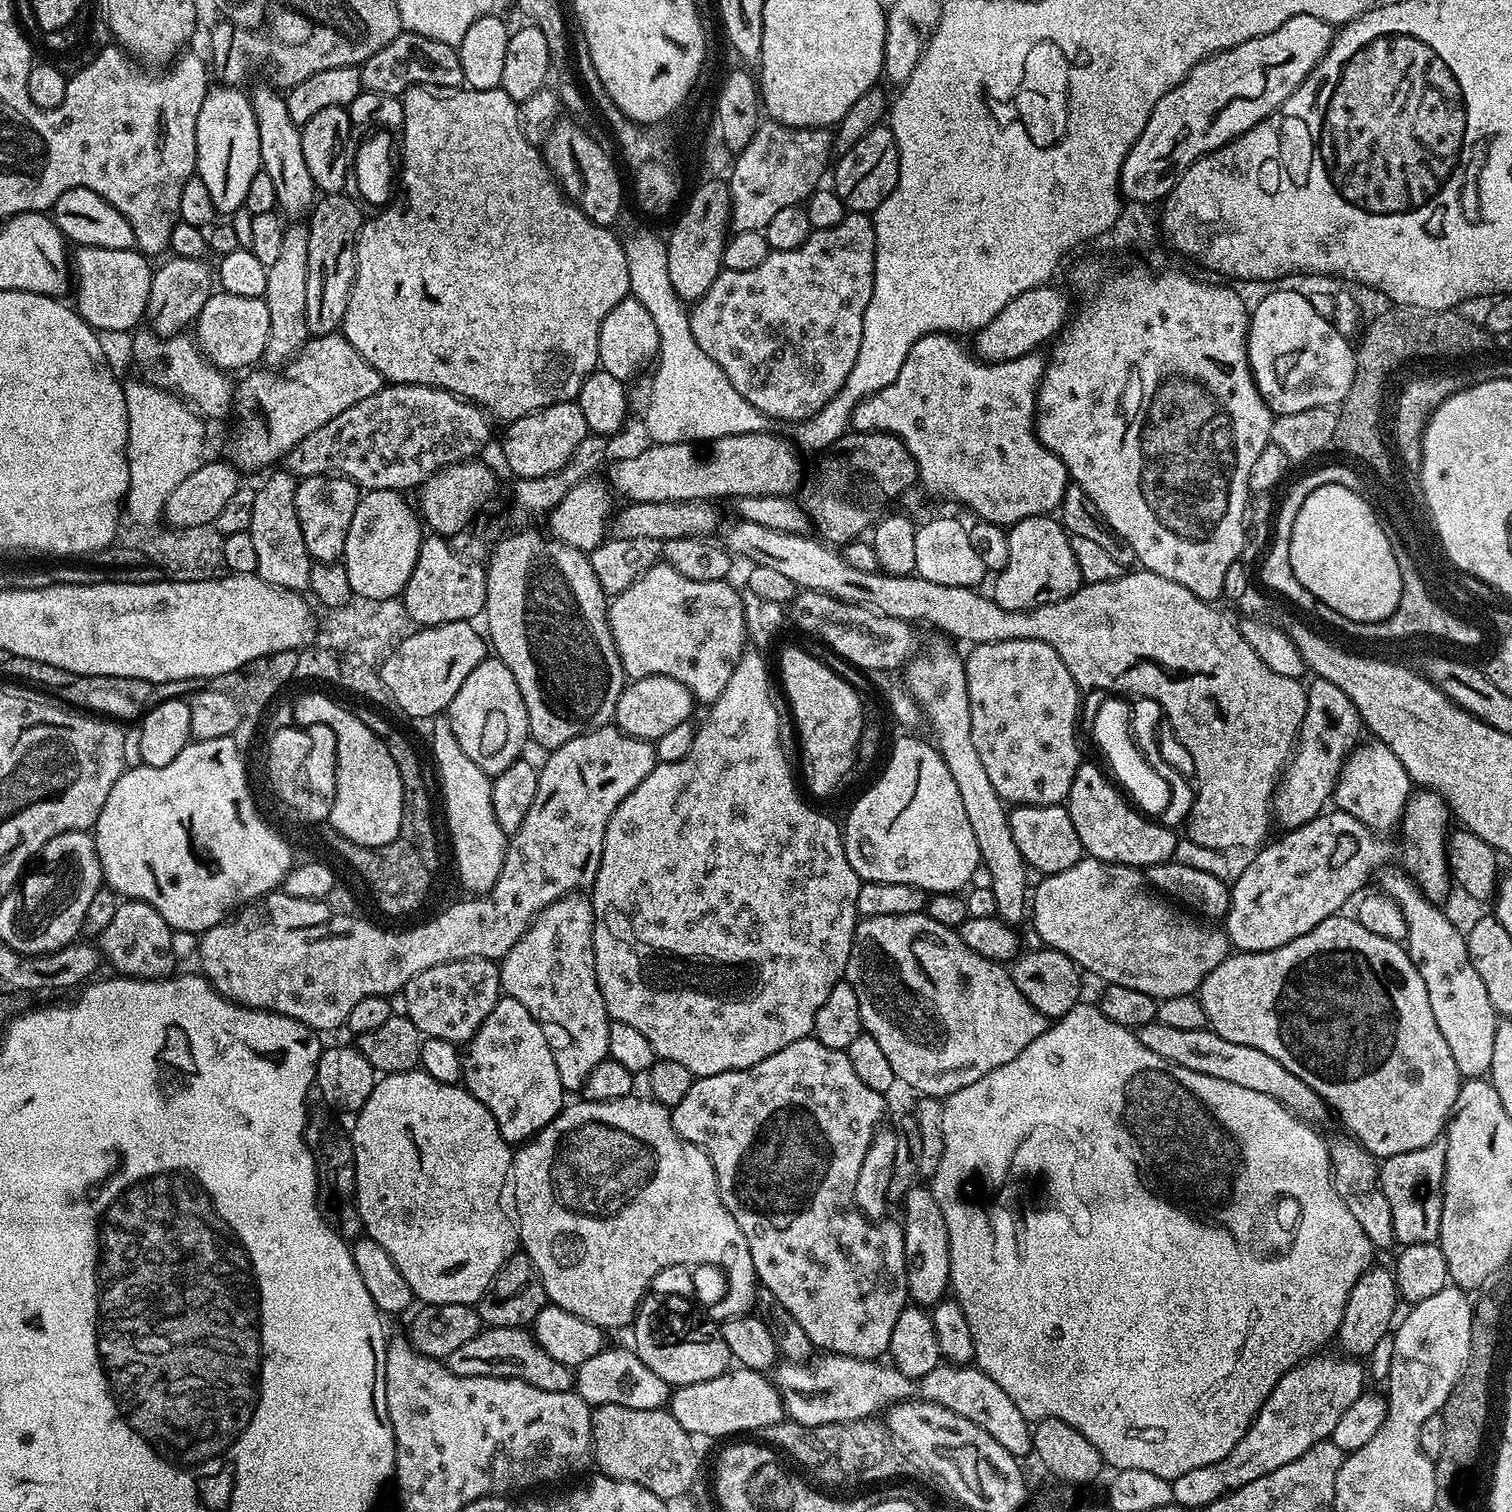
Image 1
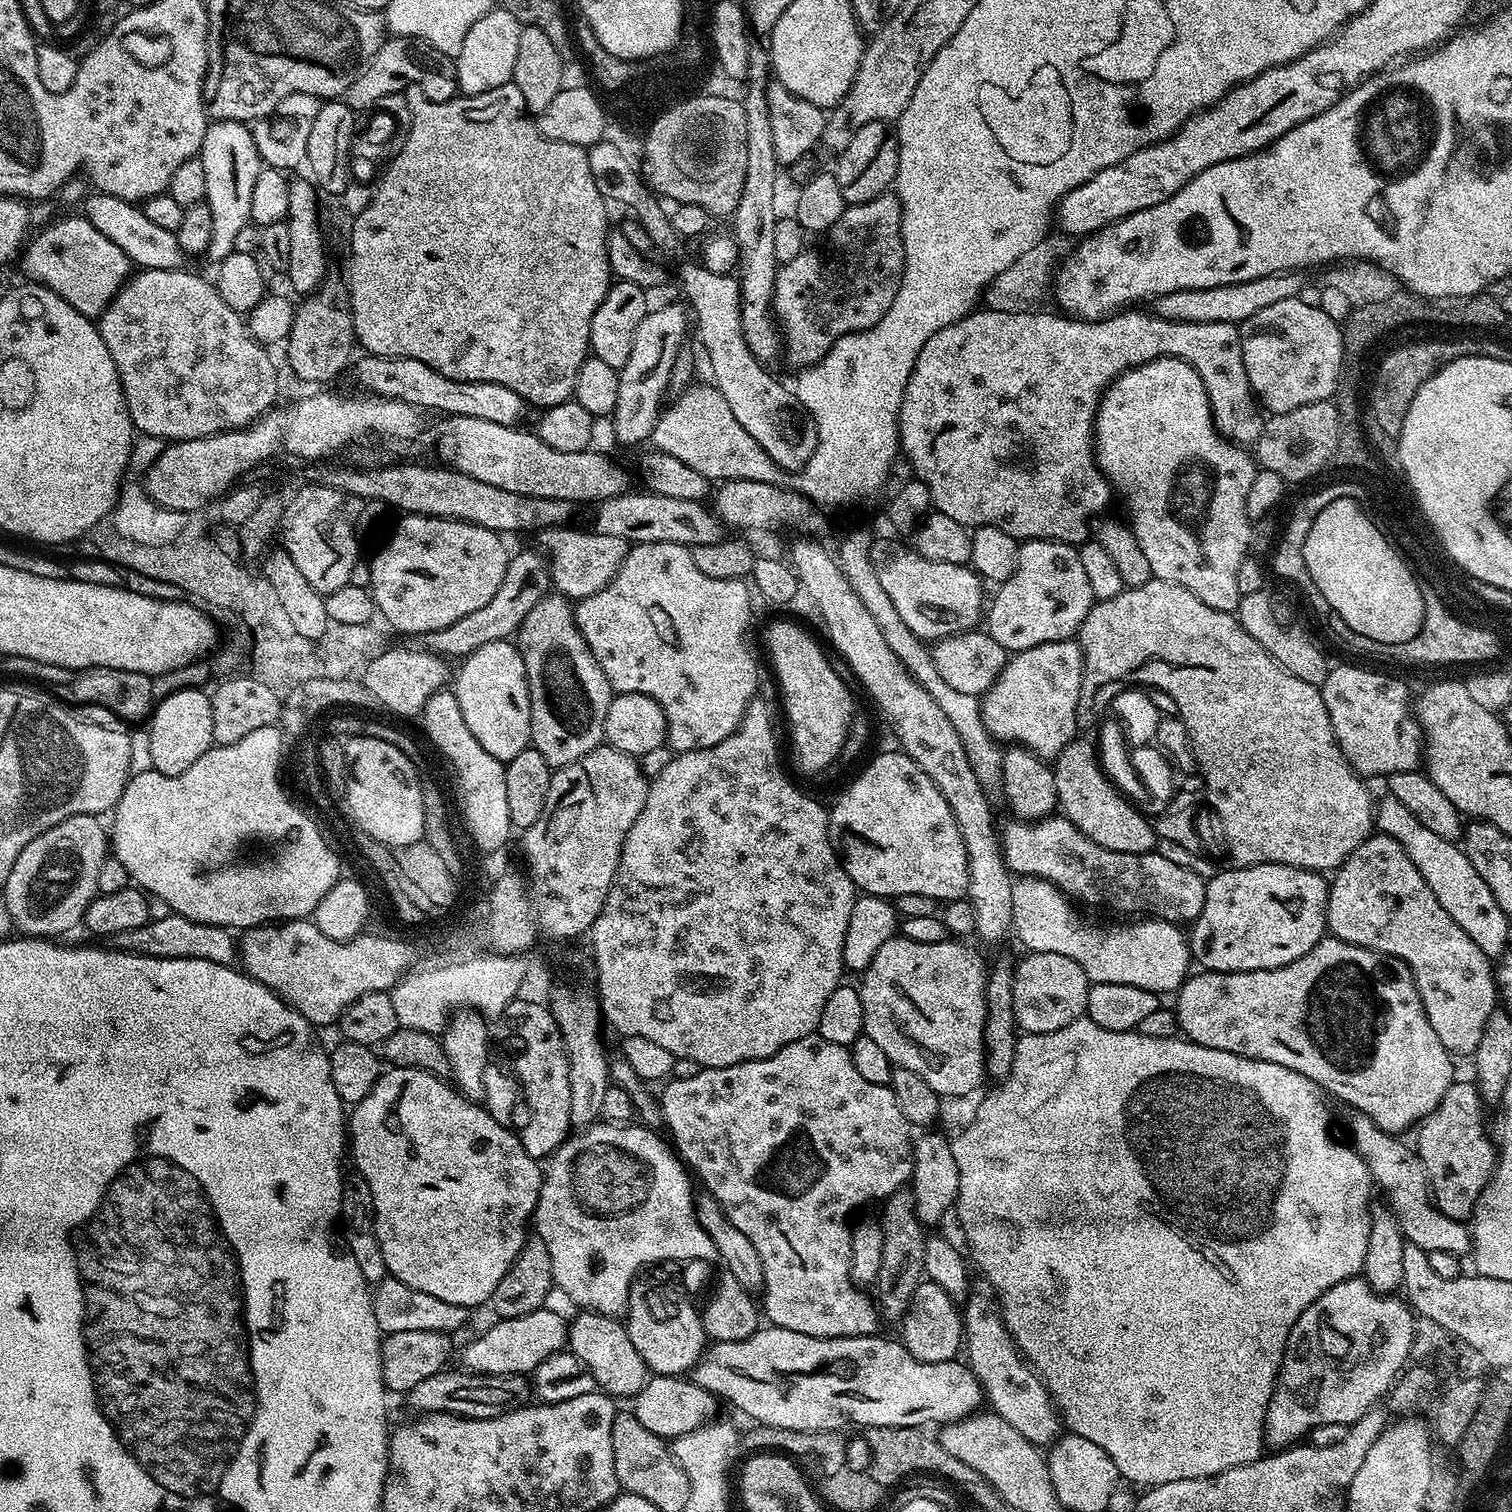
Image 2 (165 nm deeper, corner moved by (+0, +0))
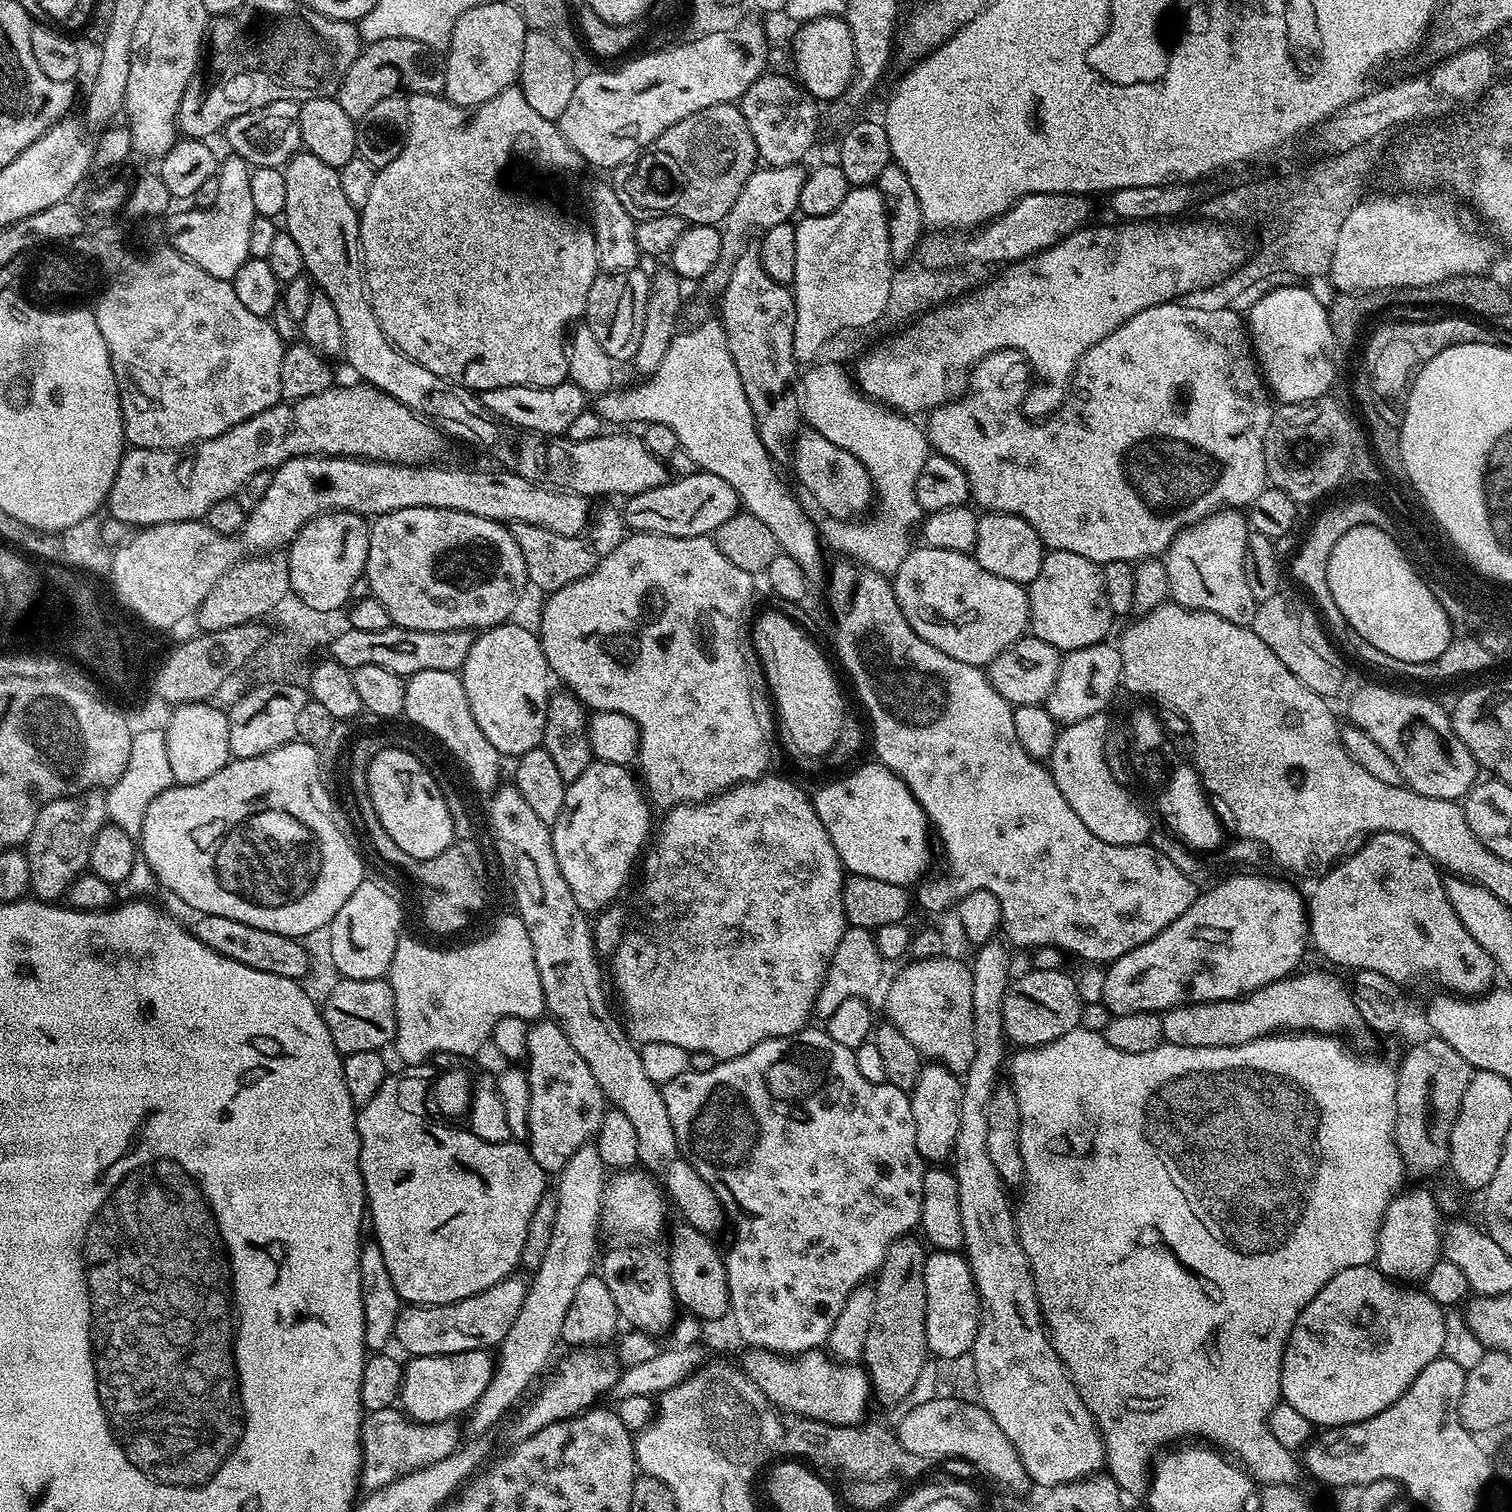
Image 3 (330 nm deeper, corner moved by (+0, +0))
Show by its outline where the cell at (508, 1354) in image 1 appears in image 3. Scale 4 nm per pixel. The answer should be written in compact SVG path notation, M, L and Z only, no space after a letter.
M399 1407L374 1410L360 1425L360 1484L365 1489L381 1488L419 1468L442 1462L446 1454L456 1451L455 1423L417 1424L410 1422Z

